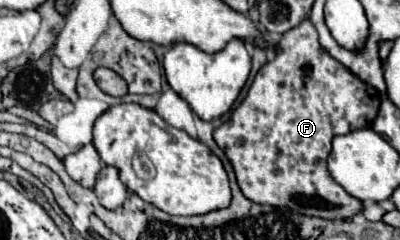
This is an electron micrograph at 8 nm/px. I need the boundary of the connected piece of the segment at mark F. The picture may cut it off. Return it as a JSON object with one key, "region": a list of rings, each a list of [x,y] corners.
{"region":[[[306,18],[296,30],[288,30],[276,46],[276,56],[256,74],[246,98],[232,112],[230,120],[214,130],[214,140],[230,158],[238,184],[246,198],[256,204],[284,206],[308,216],[328,220],[346,220],[362,210],[362,202],[350,196],[328,172],[326,158],[332,150],[332,138],[352,130],[370,128],[380,108],[376,88],[356,78],[348,68],[336,62],[318,42],[316,28]]]}

